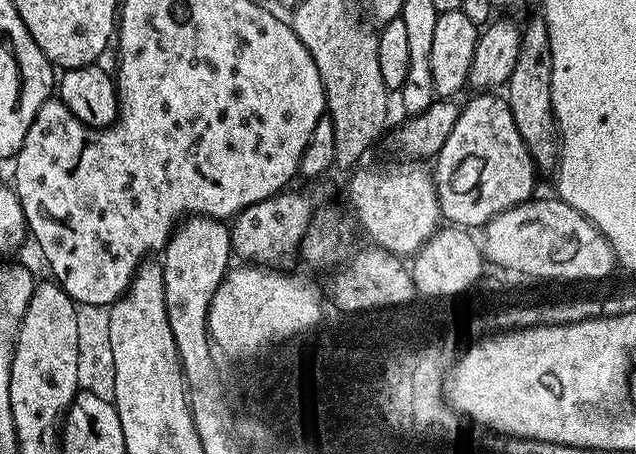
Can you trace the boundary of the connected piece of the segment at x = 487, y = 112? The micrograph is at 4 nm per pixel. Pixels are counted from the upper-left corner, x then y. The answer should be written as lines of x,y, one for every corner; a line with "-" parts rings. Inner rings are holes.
483,91
461,105
456,124
432,164
441,219
467,230
481,229
496,214
535,195
534,160
516,128
508,100
494,95

